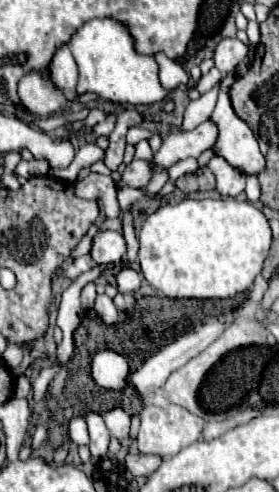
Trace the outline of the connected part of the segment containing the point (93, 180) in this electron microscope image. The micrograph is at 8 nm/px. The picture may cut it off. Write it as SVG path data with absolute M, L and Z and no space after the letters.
M92 172L88 178L84 178L82 182L76 184L76 194L80 198L98 200L104 206L107 218L101 226L102 230L122 231L120 208L118 208L118 200L116 200L116 186L110 176Z

